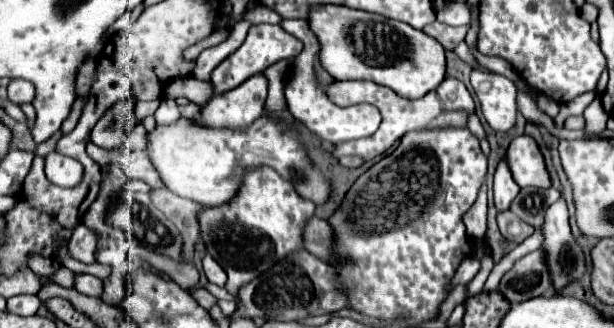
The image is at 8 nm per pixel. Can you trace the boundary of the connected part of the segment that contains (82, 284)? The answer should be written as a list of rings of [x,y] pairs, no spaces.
[[[86,273],[74,275],[74,289],[84,293],[84,295],[94,295],[94,297],[100,297],[102,291],[104,291],[102,281],[98,277],[92,277],[92,275],[86,275]]]

